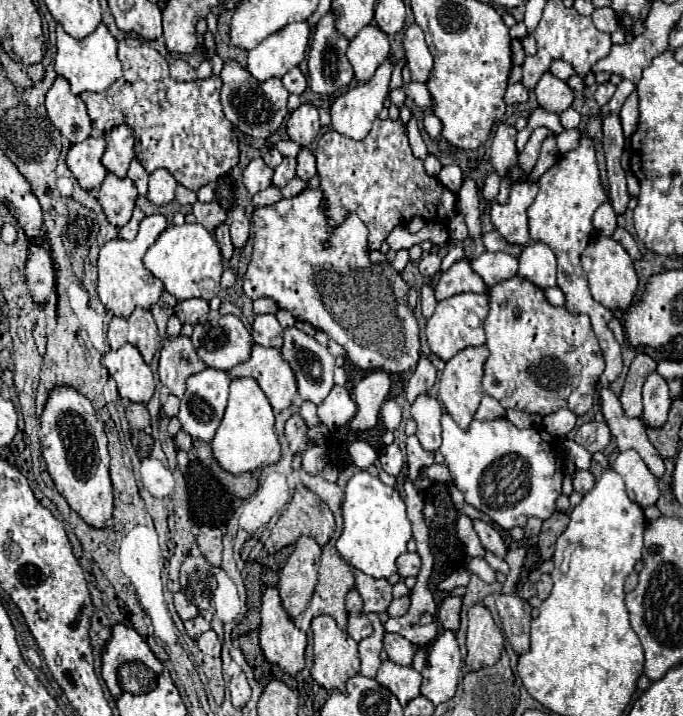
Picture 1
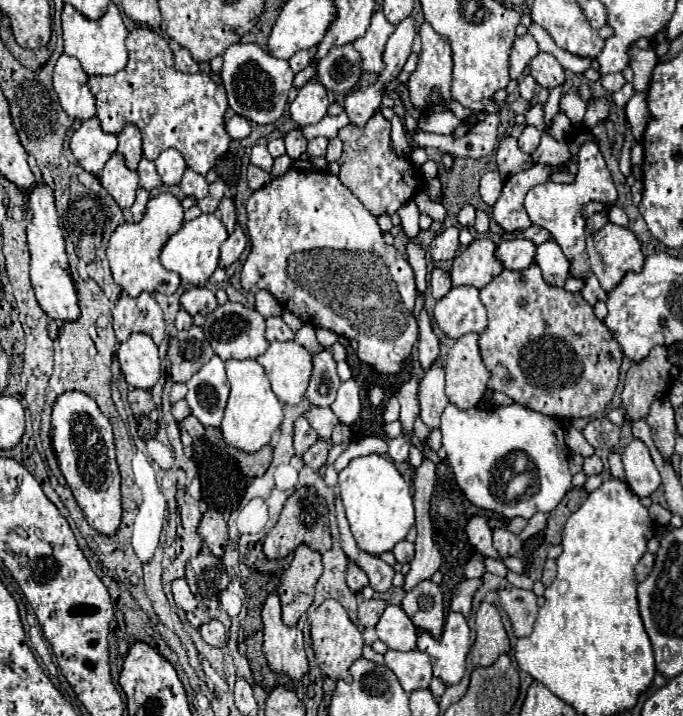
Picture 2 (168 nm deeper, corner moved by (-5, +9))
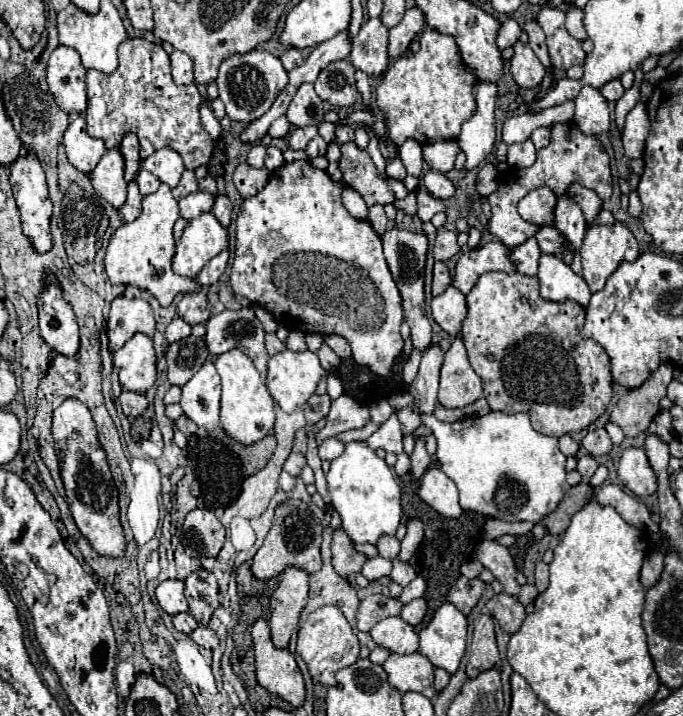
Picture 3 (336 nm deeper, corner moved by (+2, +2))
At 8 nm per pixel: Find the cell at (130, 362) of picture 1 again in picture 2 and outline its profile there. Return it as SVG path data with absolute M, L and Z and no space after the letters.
M132 333L118 349L120 367L128 385L138 389L152 389L160 379L158 347L146 333Z

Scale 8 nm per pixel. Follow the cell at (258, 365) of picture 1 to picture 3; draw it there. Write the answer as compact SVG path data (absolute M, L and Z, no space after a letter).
M283 350L275 356L269 358L267 364L267 376L265 376L265 386L269 390L269 394L273 396L275 404L283 410L283 412L293 412L295 408L303 406L309 396L315 392L321 376L327 376L327 372L321 368L317 354L305 350L305 352L293 352L293 350Z

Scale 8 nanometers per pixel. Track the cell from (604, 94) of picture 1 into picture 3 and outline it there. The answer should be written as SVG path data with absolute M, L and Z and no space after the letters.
M611 80L611 82L607 82L605 86L601 86L599 88L599 92L603 94L603 98L607 100L607 102L617 102L621 96L623 96L623 86L621 86L621 82L619 80Z

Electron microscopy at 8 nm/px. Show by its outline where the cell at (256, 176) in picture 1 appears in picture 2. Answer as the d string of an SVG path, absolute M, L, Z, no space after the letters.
M254 145L254 147L252 147L250 161L252 161L252 165L256 165L256 167L260 167L260 169L270 171L270 169L272 169L272 161L274 161L274 159L272 159L272 155L268 153L266 145Z

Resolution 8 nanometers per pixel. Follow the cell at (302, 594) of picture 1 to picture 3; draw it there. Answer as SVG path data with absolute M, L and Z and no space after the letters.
M287 566L269 604L269 628L273 644L277 648L287 648L289 638L297 628L299 614L307 604L307 590L309 574L299 566Z

